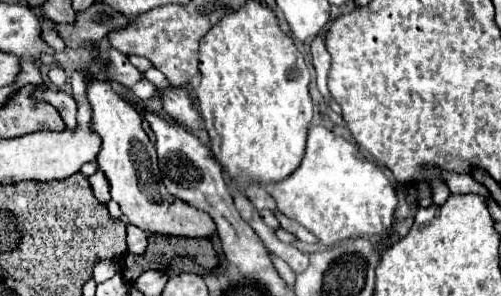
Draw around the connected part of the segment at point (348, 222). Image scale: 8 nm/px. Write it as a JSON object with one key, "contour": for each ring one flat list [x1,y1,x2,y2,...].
{"contour":[[322,125,308,129,306,155,300,167,288,179,272,185,270,193,276,199,278,209,286,217,310,229,324,245,334,245,350,237,376,237,376,235,386,233,394,221,394,213,398,207,396,187,388,181,384,171,376,163,368,161,356,145,352,145,344,137,334,135,330,129]]}

